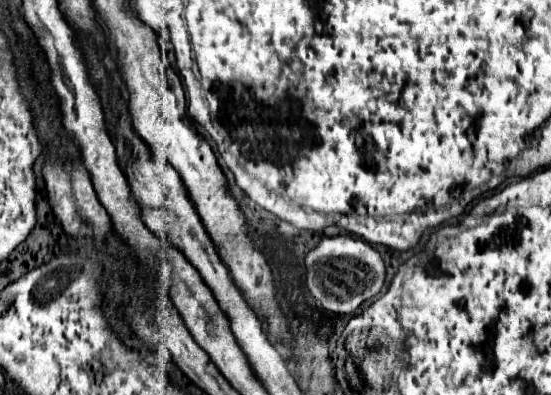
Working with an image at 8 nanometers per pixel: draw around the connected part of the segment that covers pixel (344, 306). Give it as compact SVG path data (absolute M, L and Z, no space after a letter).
M350 234L324 236L306 258L306 286L322 308L336 314L352 314L362 302L374 298L384 282L386 268L380 254L364 240Z

